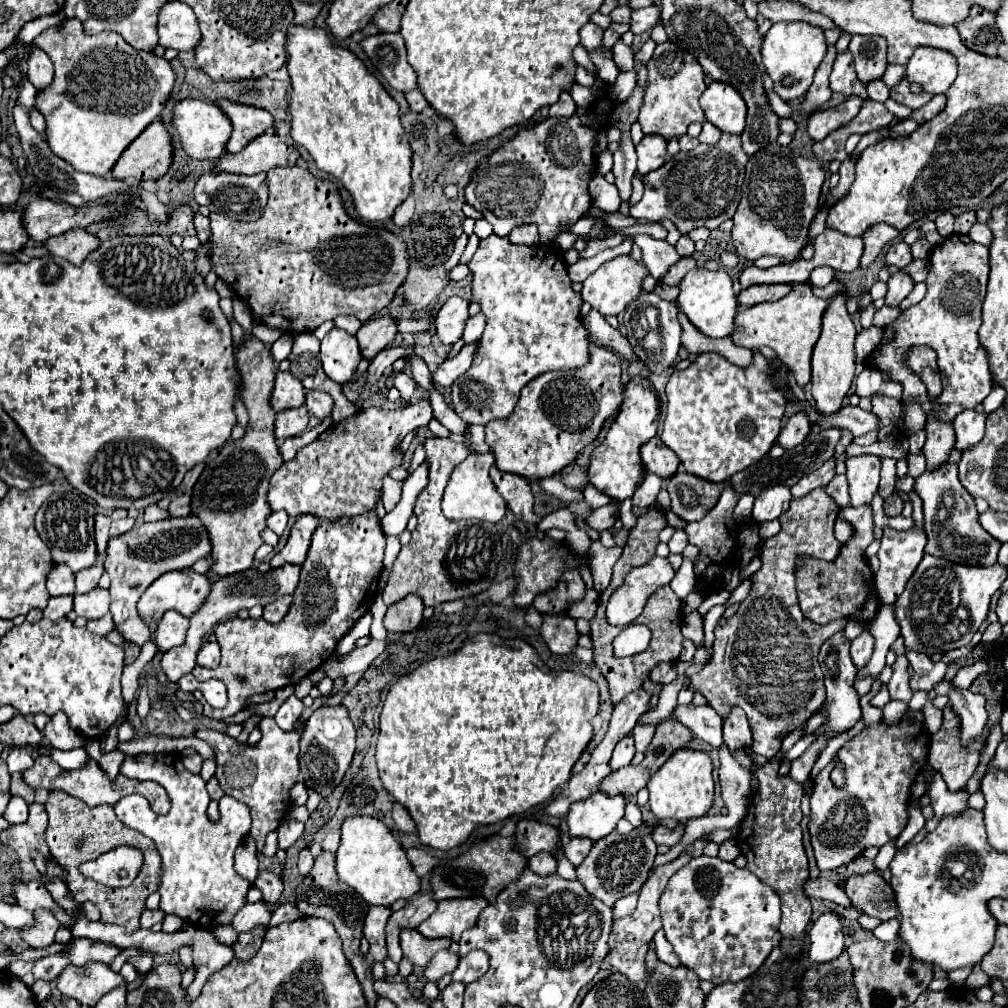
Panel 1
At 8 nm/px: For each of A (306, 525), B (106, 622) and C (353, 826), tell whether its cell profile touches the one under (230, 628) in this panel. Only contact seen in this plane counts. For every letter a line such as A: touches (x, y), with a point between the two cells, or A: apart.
A: touches (310, 542)
B: apart
C: apart

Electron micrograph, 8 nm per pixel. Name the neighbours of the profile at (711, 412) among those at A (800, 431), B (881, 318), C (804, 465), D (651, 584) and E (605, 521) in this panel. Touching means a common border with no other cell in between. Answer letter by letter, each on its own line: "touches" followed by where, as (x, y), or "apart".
A: touches (778, 435)
B: apart
C: touches (746, 467)
D: apart
E: apart

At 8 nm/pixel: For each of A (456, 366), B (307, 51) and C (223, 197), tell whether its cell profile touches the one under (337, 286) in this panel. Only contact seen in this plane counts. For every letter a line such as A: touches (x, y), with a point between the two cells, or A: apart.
A: apart
B: touches (374, 223)
C: touches (248, 221)

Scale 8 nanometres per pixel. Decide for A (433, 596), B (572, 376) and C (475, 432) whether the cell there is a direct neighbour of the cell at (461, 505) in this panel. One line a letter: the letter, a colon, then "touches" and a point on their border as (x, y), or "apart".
A: touches (442, 499)
B: touches (494, 456)
C: touches (482, 453)

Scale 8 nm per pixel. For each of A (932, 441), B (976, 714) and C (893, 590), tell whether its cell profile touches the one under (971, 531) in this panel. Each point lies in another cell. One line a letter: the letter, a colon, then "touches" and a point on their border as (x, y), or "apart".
A: touches (938, 467)
B: apart
C: touches (926, 539)

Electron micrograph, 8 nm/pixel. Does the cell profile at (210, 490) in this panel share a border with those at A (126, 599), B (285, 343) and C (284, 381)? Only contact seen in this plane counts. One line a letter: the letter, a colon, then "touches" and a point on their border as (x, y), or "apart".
A: touches (206, 528)
B: touches (272, 355)
C: touches (271, 393)

